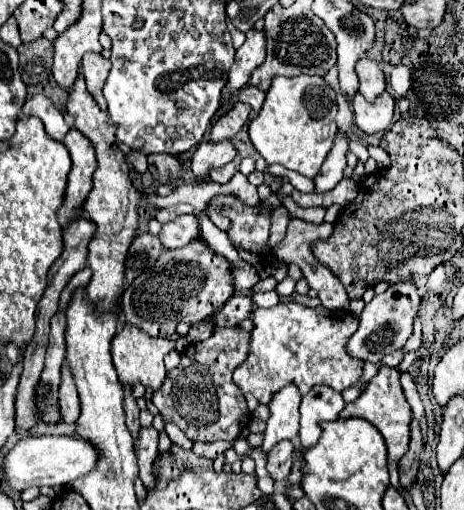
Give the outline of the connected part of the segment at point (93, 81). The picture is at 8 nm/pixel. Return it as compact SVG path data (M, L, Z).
M99 53L85 55L83 75L85 75L85 81L87 81L87 89L95 97L95 101L101 109L107 109L107 101L103 97L103 85L105 85L105 79L107 79L109 71L111 71L111 61L109 59L105 59Z

